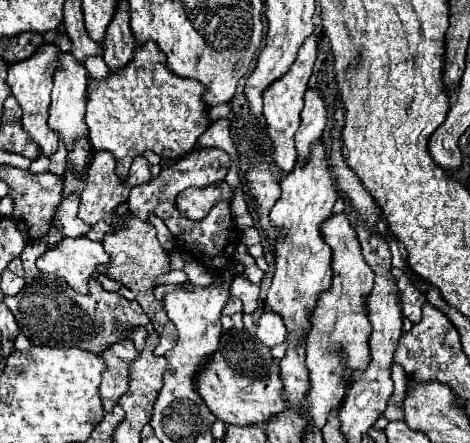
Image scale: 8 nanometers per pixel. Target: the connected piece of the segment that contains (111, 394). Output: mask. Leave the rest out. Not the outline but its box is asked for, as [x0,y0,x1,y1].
[99,338,137,412]

